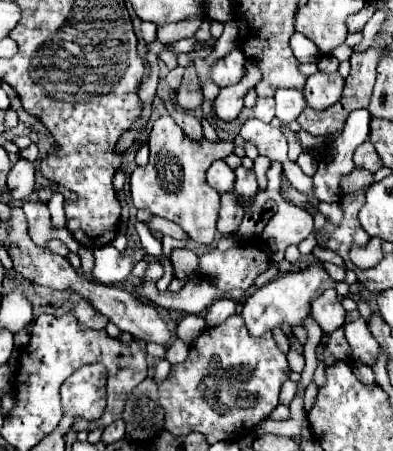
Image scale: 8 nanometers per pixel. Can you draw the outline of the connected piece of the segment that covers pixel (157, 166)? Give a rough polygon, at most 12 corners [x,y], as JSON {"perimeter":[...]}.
{"perimeter":[[152,123],[148,165],[130,177],[136,209],[212,245],[220,193],[206,169],[232,141],[192,141]]}

